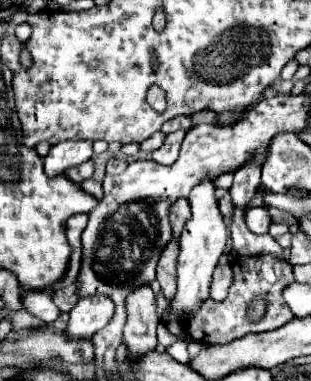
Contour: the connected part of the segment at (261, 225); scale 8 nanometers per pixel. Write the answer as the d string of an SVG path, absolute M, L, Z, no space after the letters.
M257 206L257 208L249 208L249 210L247 210L245 222L247 222L247 228L249 228L253 234L267 234L269 224L271 224L271 218L269 218L269 212L267 212L265 208Z

